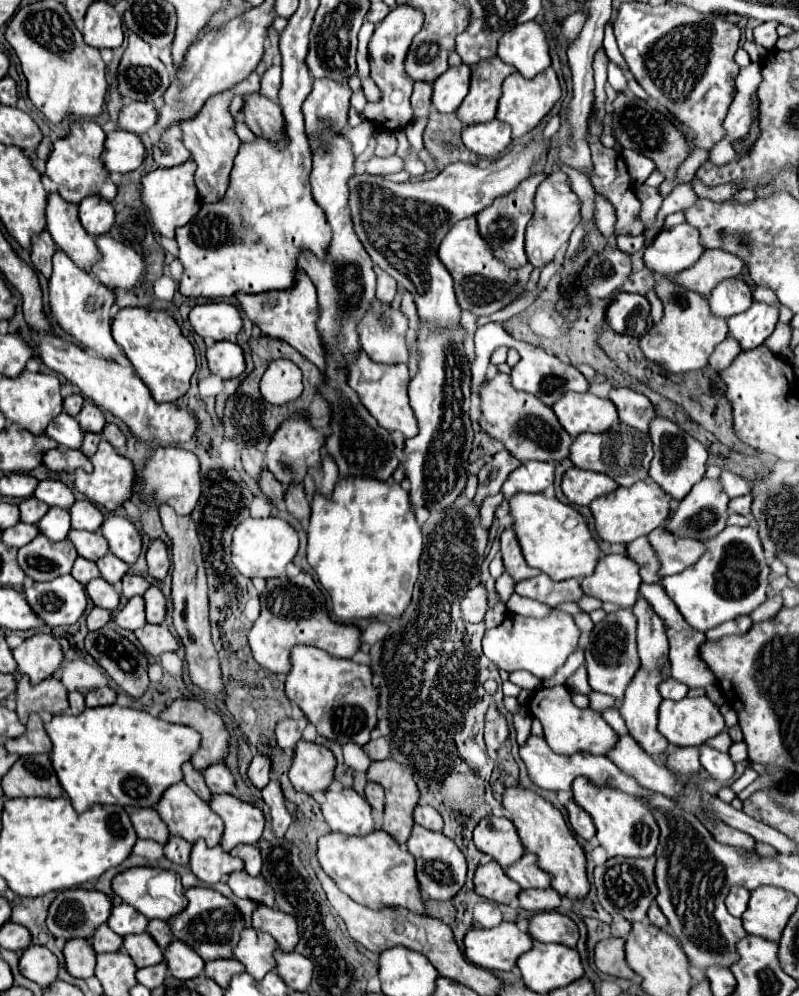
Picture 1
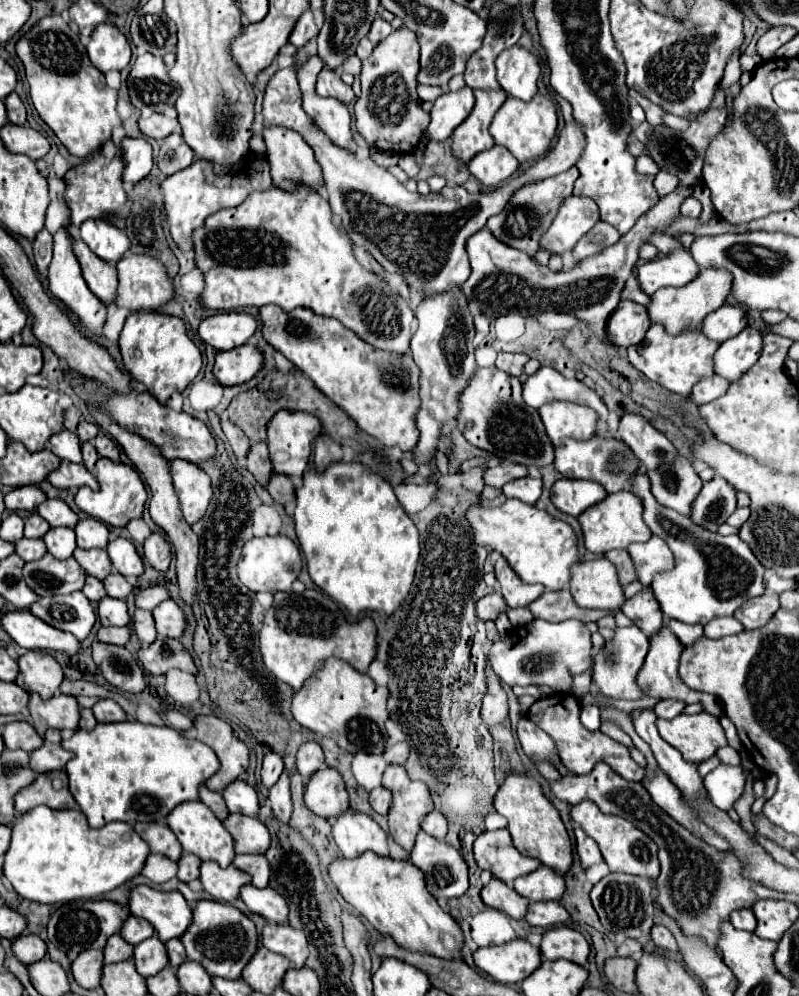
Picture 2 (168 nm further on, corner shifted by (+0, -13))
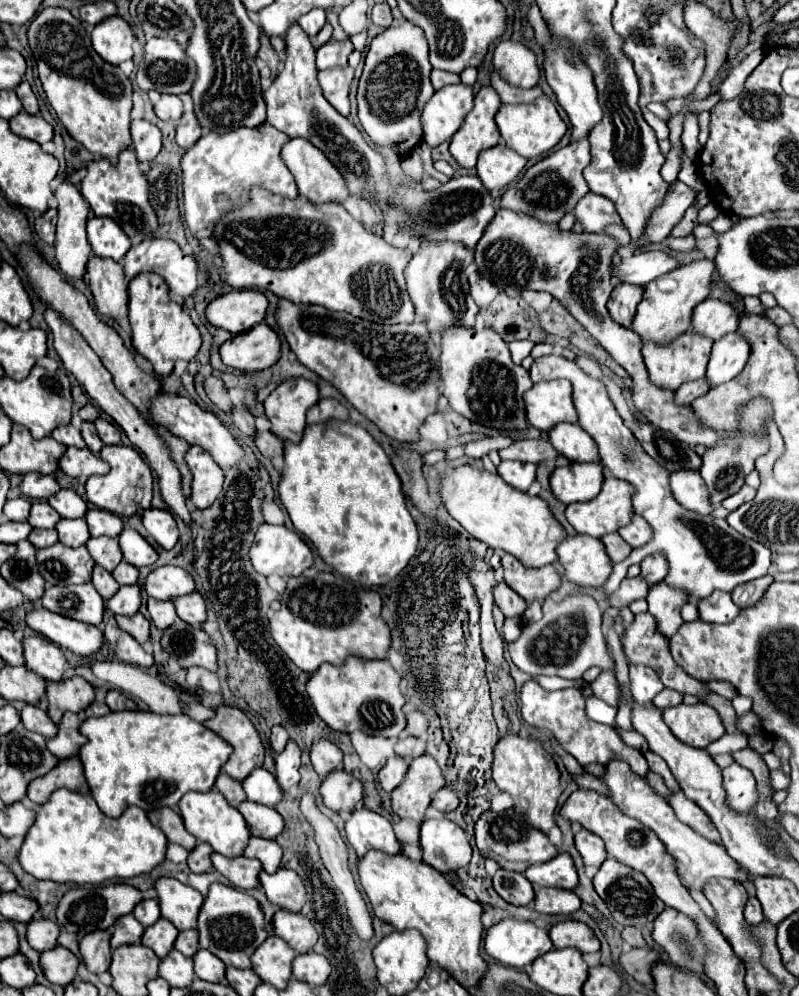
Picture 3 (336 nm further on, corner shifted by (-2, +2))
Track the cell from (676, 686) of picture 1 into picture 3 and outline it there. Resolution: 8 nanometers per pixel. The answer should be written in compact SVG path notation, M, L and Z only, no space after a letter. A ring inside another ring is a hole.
M663 688L655 698L653 698L653 704L657 708L669 708L669 706L677 706L681 704L681 694L677 690L669 690L669 688Z

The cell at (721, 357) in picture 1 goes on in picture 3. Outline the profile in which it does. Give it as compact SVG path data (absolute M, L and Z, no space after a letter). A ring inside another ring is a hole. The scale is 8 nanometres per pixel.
M705 378L695 380L695 382L685 382L685 384L681 384L681 388L677 388L673 402L677 406L689 406L695 398L699 398L707 392L709 392L709 384L705 382Z

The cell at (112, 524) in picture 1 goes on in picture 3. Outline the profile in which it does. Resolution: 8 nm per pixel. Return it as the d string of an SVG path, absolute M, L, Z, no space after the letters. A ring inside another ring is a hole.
M125 526L123 532L119 534L119 544L123 550L123 558L137 568L151 566L159 558L155 548L137 530L133 530L129 526Z

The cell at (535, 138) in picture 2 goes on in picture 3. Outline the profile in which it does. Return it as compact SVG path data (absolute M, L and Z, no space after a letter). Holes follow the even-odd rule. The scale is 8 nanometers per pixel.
M547 96L537 98L533 104L517 104L517 106L505 104L497 112L495 122L497 122L497 128L499 128L501 138L505 140L507 148L515 150L517 154L521 154L527 160L549 152L553 146L559 144L559 140L567 132L567 124L561 120L557 108L553 106L553 102Z

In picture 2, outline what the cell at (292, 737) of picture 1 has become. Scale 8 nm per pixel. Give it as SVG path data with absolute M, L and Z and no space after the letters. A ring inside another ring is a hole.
M315 741L303 743L303 747L299 747L299 751L297 751L295 765L297 765L297 771L299 771L305 779L309 779L311 773L315 773L317 769L325 767L325 759L323 759L321 747L319 747Z

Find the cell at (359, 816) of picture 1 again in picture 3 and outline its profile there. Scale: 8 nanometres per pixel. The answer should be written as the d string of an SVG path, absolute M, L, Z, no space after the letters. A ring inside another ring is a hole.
M363 806L357 808L345 822L345 832L359 858L365 856L369 850L381 850L385 854L401 852L401 844L395 838L391 822Z

